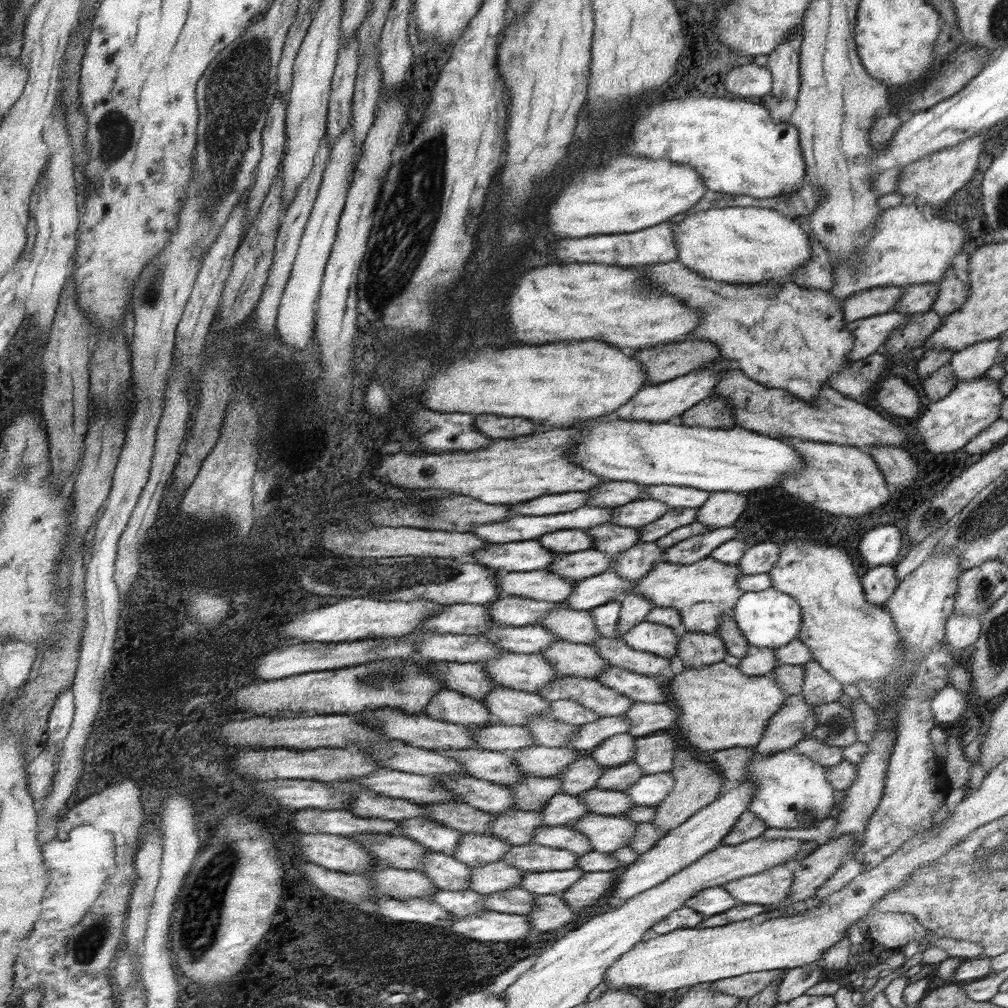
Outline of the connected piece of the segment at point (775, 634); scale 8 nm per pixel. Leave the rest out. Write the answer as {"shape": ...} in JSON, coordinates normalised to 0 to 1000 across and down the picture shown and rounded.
{"shape":[[[766,582],[756,587],[739,587],[727,605],[726,613],[742,638],[752,643],[772,644],[781,641],[786,635],[794,633],[798,623],[798,607],[791,594]]]}

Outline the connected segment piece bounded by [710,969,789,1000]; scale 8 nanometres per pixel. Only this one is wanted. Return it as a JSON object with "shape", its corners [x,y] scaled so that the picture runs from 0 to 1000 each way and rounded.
{"shape":[[[783,961],[757,962],[754,964],[742,964],[736,968],[728,968],[726,970],[718,970],[718,972],[710,972],[706,974],[706,981],[714,983],[718,986],[728,987],[735,991],[743,991],[752,986],[758,979],[764,978],[770,972],[777,972],[777,968]]]}

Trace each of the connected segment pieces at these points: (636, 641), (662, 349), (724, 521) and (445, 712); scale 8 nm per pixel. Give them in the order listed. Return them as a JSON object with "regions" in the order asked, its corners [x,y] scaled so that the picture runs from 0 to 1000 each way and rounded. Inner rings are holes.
{"regions":[[[[642,616],[629,621],[617,633],[628,645],[663,653],[672,650],[676,635],[673,625]]],[[[681,336],[672,340],[631,346],[629,354],[643,370],[643,381],[658,380],[689,369],[694,363],[714,354],[710,341],[700,337]]],[[[726,487],[704,488],[698,502],[694,502],[690,508],[690,517],[705,525],[726,523],[740,504],[740,490]]],[[[438,684],[423,698],[423,706],[431,714],[440,714],[446,718],[460,720],[482,720],[482,718],[496,718],[490,709],[484,705],[478,695],[456,688],[451,685]]]]}

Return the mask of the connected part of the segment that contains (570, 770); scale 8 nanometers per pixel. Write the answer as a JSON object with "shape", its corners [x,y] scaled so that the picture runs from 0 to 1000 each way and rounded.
{"shape":[[[587,751],[573,752],[560,766],[554,768],[554,771],[558,773],[556,784],[560,788],[569,790],[583,786],[583,784],[591,782],[597,766],[599,766],[599,762],[595,761]]]}

